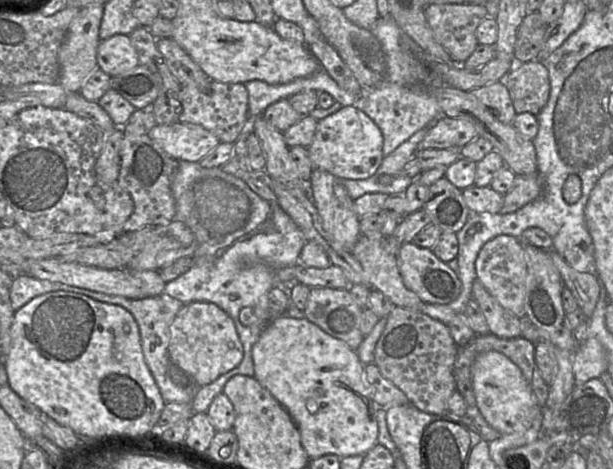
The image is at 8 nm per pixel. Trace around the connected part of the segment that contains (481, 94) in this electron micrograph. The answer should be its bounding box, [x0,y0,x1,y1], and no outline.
[471,82,516,124]

